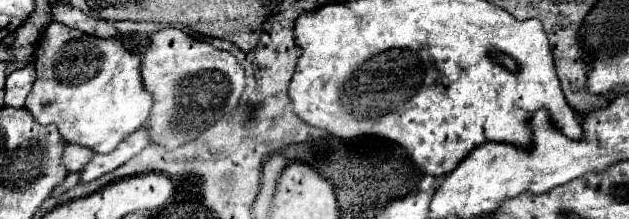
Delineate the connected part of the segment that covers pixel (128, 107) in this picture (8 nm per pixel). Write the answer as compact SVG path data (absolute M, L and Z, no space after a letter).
M48 23L36 49L36 83L34 91L30 91L26 99L26 109L30 109L34 119L42 121L42 125L56 123L68 143L76 141L80 145L88 145L96 153L110 153L124 137L144 125L154 105L152 93L146 91L142 81L142 53L132 53L132 45L142 45L142 41L148 41L142 33L130 33L126 39L100 39L78 29L68 29L62 23Z

